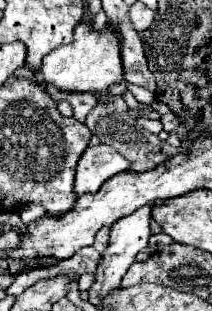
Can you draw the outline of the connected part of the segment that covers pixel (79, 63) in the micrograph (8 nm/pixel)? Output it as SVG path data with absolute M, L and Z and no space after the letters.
M80 23L74 29L74 41L70 45L62 45L48 53L42 63L42 77L46 83L56 85L62 91L90 91L104 93L110 85L120 83L124 79L122 55L120 55L120 37L118 29L110 23L104 25L102 31L96 31L90 23Z

